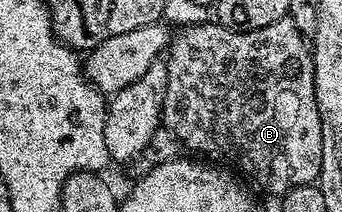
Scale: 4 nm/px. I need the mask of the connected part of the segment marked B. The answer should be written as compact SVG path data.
M291 18L245 33L235 33L218 23L185 25L177 33L166 54L168 82L160 116L163 128L173 133L185 150L197 149L209 153L209 158L229 161L224 163L237 165L232 167L275 195L313 184L322 163L322 119L318 119L314 99L312 50Z

